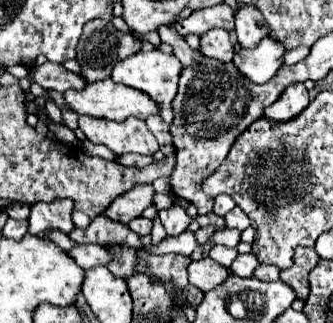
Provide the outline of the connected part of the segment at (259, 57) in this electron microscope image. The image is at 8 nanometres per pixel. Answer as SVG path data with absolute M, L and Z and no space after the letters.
M264 37L256 49L240 49L234 55L234 65L254 83L266 83L284 65L284 45Z

